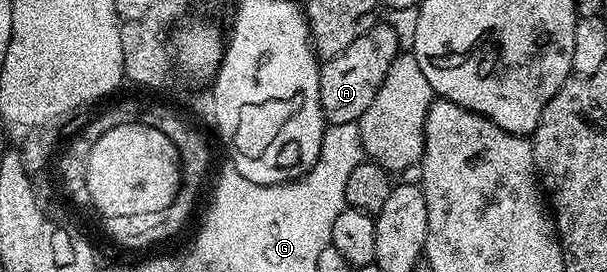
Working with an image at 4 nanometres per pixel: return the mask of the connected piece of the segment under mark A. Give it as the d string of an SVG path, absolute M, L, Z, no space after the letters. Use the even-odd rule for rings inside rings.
M378 21L369 31L362 33L362 37L358 37L358 41L354 41L354 45L342 49L342 53L338 53L332 59L323 60L320 69L320 104L324 110L325 120L329 124L355 123L360 120L366 113L366 109L370 109L370 105L386 77L386 69L390 69L394 57L401 54L401 51L400 38L394 33L394 29L387 21Z

